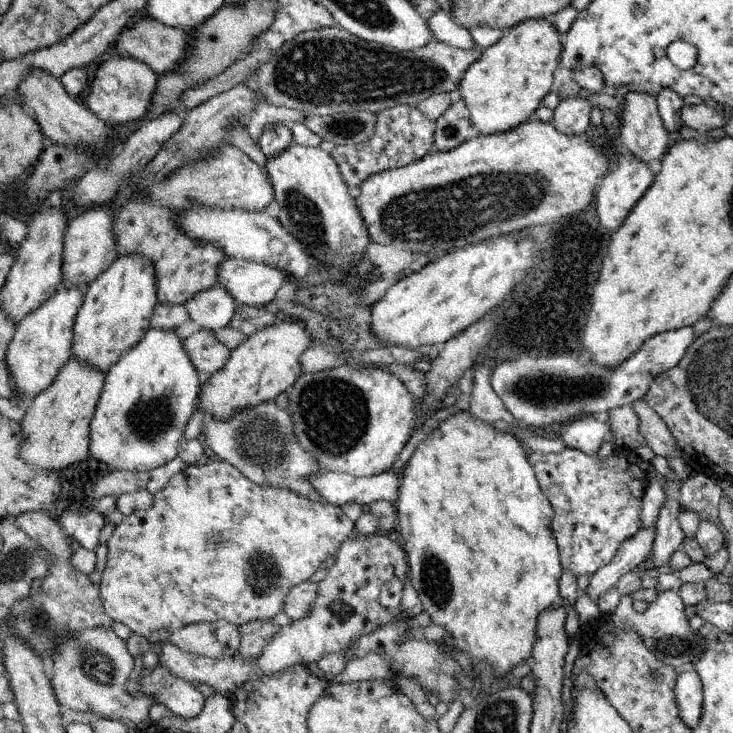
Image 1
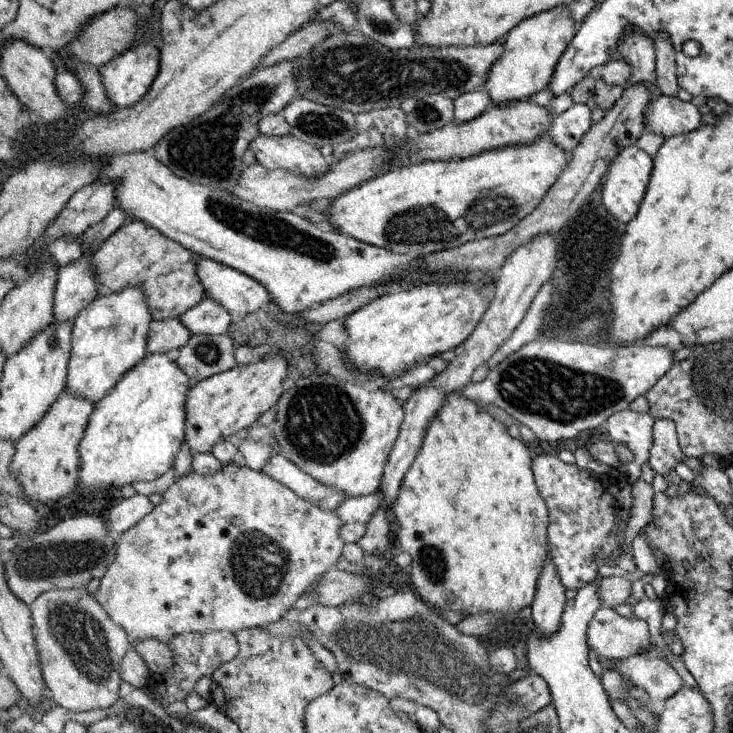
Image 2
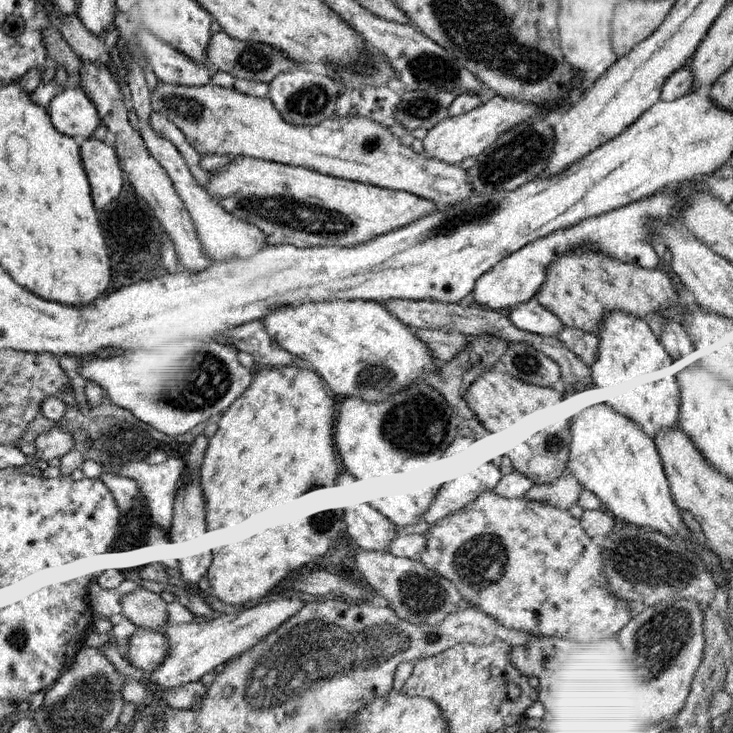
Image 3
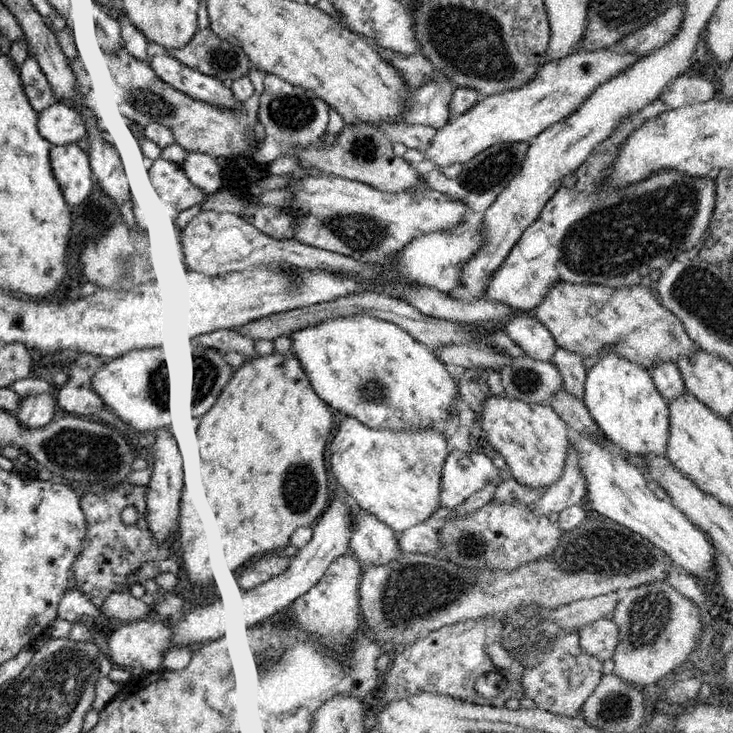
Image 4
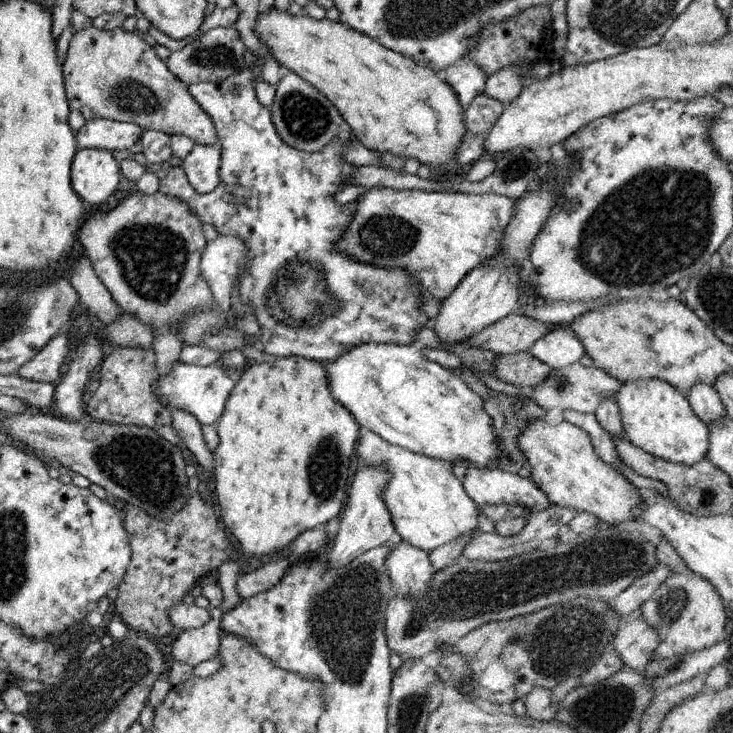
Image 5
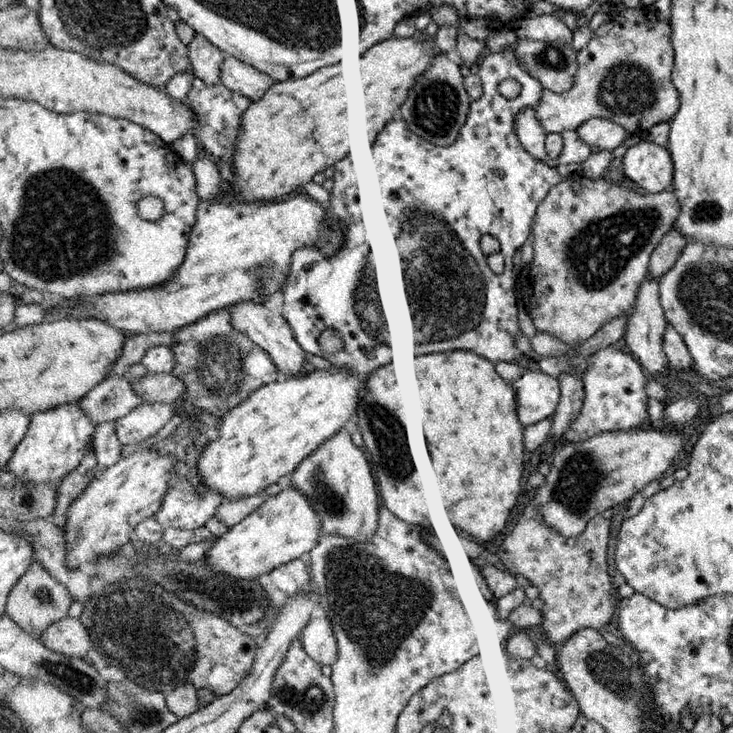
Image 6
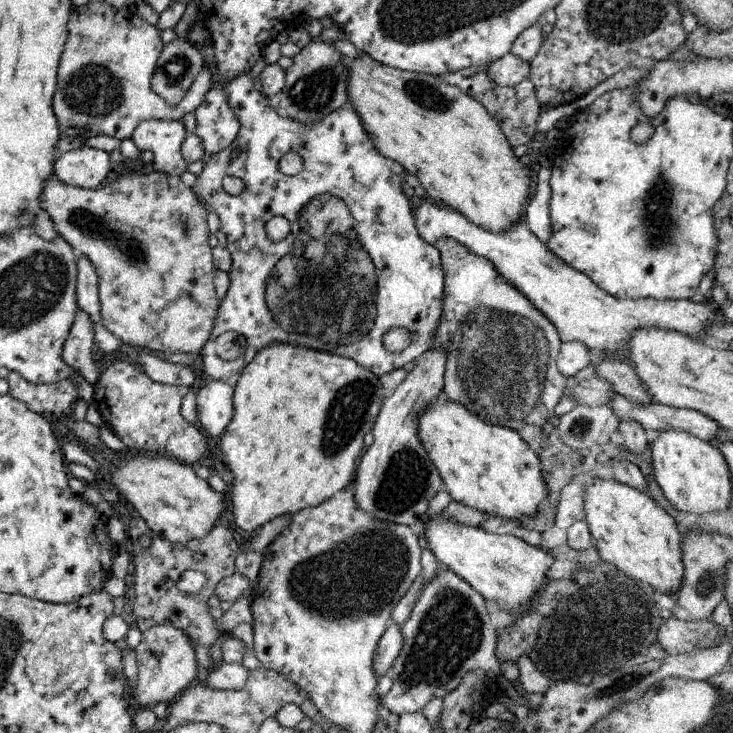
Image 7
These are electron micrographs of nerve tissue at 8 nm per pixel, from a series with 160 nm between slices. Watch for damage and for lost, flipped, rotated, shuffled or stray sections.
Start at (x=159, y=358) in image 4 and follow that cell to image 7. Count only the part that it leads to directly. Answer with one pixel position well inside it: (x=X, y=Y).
(x=214, y=407)

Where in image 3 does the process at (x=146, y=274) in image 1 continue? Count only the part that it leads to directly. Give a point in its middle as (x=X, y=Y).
(x=632, y=370)

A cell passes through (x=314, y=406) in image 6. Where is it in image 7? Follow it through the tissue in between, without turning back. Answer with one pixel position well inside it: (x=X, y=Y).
(x=488, y=468)

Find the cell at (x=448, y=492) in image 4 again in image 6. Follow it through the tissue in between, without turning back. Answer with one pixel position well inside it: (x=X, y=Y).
(x=186, y=509)

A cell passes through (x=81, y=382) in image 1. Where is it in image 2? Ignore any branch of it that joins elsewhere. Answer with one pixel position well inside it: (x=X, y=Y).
(x=48, y=462)

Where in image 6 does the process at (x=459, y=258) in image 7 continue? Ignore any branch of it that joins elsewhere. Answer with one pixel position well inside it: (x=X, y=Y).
(x=221, y=366)

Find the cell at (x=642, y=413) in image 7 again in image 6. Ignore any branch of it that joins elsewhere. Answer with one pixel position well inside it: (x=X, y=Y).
(x=112, y=400)

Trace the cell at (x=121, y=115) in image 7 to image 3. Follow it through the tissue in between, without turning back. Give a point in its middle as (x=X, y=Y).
(x=214, y=120)

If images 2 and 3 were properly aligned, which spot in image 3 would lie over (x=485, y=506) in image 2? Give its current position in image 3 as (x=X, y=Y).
(x=244, y=498)

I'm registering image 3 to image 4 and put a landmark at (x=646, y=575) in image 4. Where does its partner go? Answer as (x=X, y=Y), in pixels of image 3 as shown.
(x=667, y=587)

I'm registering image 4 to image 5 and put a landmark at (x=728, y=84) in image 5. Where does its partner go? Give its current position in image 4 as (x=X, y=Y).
(x=717, y=84)

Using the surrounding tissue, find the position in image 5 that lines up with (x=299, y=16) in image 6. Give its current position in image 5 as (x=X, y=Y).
(x=426, y=14)

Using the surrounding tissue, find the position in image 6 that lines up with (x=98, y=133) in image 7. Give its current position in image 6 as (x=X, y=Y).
(x=640, y=132)

